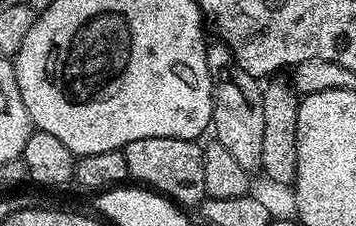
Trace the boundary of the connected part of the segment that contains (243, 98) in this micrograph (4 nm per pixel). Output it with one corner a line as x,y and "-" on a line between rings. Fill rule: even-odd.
215,40
207,47
207,67
211,73
213,112
210,129
214,141
221,143
248,172
261,167
261,140
265,137
265,112
260,79
249,76
240,68
231,49
-
215,130
215,134
214,134

